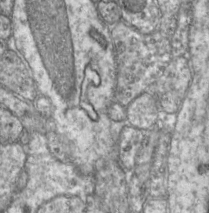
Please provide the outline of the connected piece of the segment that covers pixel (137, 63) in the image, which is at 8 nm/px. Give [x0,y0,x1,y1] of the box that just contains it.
[110,20,171,108]

